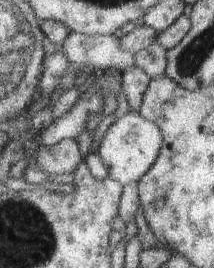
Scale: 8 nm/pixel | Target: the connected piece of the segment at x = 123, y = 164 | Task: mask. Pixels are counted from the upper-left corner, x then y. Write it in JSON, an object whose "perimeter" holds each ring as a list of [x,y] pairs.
{"perimeter":[[[128,109],[119,113],[119,118],[106,132],[98,154],[108,169],[110,177],[125,186],[139,182],[155,167],[163,151],[165,137],[158,124],[150,121],[141,113]]]}

